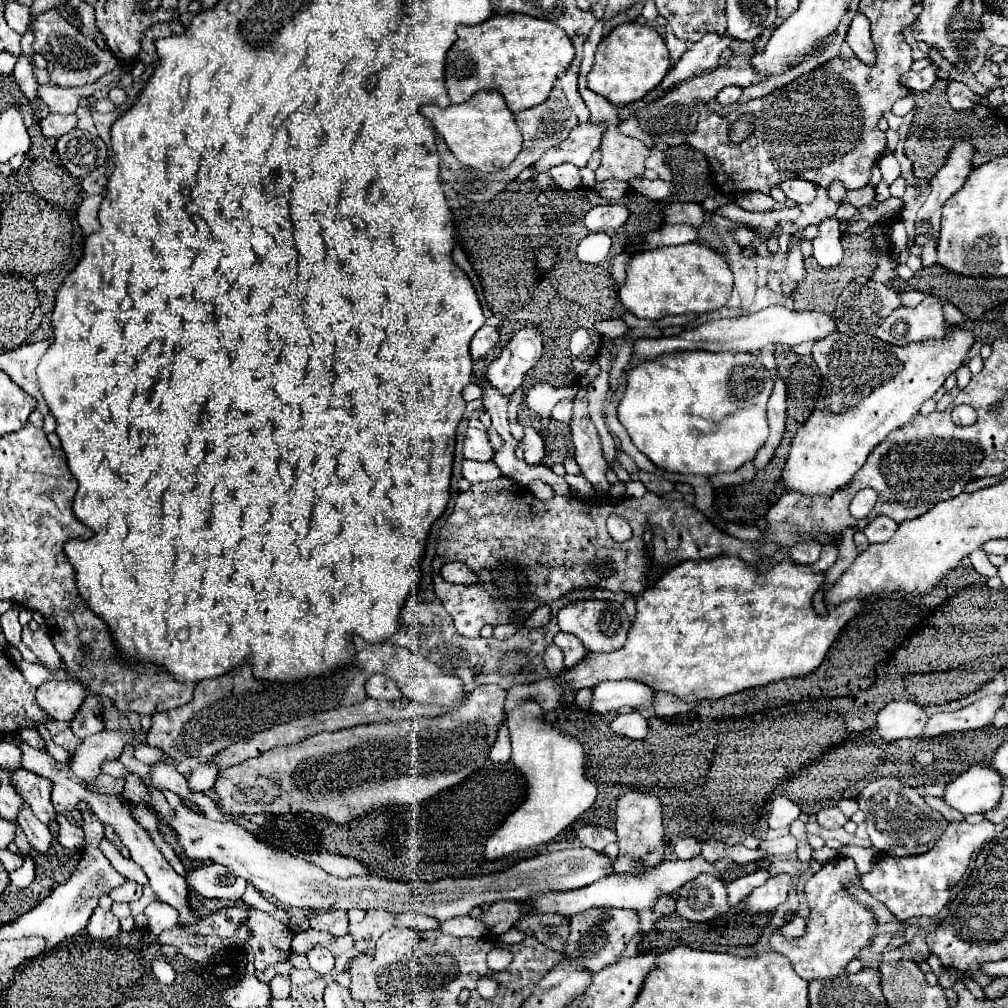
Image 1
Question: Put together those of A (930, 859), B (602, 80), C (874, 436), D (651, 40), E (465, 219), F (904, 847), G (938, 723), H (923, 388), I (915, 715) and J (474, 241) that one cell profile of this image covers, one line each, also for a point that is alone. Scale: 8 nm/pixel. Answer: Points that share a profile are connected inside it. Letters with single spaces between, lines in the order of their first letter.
A
B D
C H
E J
F
G
I

